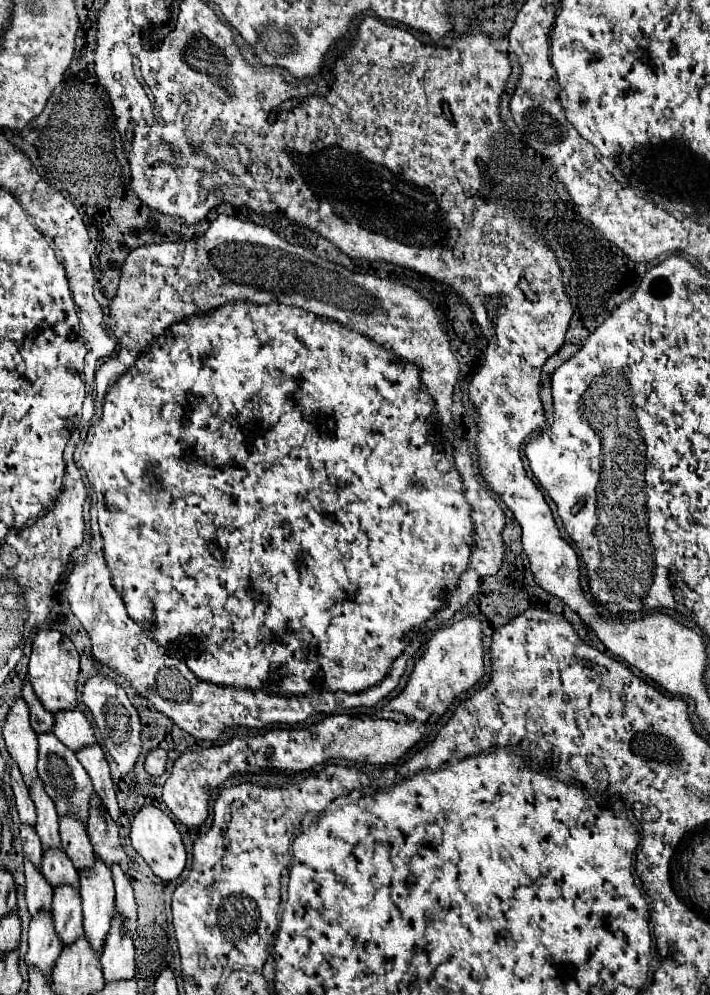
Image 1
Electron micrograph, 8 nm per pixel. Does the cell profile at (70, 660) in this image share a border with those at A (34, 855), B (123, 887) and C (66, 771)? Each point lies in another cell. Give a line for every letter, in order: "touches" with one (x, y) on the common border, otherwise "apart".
A: apart
B: apart
C: apart

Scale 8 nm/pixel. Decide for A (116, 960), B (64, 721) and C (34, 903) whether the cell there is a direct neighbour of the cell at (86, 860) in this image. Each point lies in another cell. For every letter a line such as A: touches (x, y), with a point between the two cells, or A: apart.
A: apart
B: apart
C: apart

